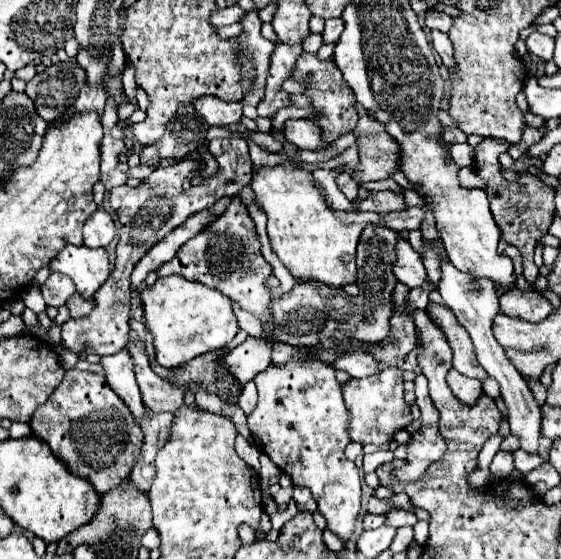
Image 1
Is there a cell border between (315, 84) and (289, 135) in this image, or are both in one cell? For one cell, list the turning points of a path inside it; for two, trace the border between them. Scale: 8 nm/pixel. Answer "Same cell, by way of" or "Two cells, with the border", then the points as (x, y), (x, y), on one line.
Two cells, with the border (310, 118), (310, 121), (312, 123), (315, 123), (315, 126), (318, 126), (319, 130), (321, 130), (322, 141), (325, 144), (329, 144)

